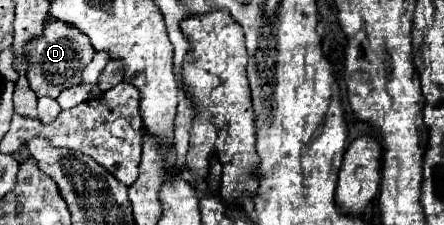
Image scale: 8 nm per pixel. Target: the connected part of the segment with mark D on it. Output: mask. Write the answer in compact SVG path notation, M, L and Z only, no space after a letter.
M62 21L46 23L46 33L26 45L26 57L30 61L30 69L26 73L30 81L30 89L38 97L52 97L56 99L64 89L82 83L82 71L94 57L94 47L90 39L76 27L66 25Z

